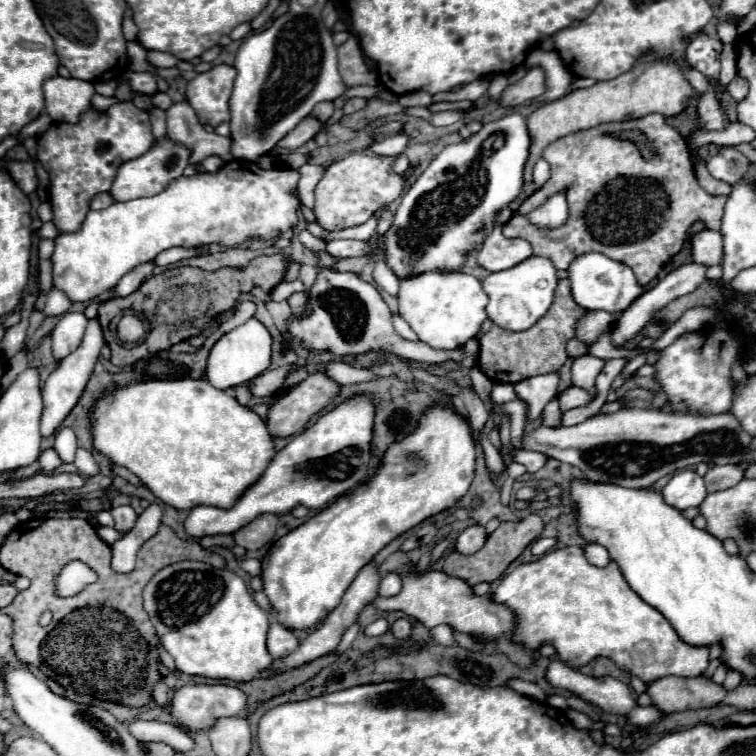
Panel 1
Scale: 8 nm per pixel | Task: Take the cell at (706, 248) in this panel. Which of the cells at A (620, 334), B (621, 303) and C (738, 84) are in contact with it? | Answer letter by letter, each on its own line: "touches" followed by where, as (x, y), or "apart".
A: touches (700, 263)
B: apart
C: apart

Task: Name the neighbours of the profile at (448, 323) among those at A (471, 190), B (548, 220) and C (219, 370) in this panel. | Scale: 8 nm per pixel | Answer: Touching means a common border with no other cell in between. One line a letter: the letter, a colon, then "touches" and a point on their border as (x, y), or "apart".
A: touches (430, 270)
B: apart
C: apart

